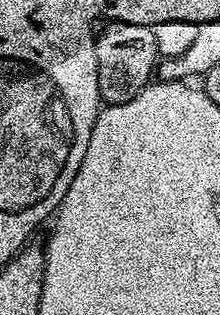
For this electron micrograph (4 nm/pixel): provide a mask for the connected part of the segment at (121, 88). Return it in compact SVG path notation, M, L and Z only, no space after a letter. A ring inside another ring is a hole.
M108 22L103 25L105 28L99 29L96 41L96 61L98 62L98 90L100 91L101 101L105 105L121 104L130 102L143 88L148 87L157 71L158 42L154 42L155 27L147 24L122 24L119 22Z

